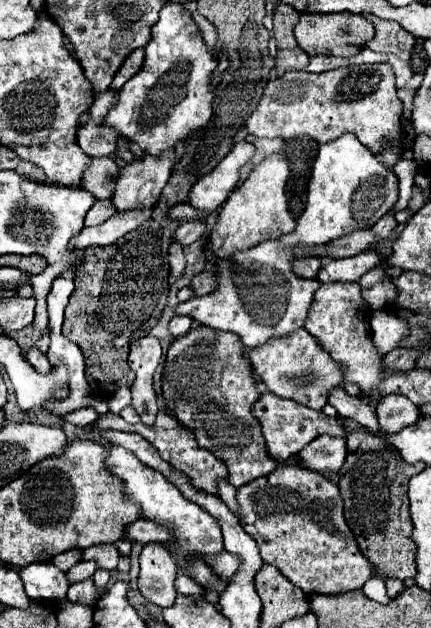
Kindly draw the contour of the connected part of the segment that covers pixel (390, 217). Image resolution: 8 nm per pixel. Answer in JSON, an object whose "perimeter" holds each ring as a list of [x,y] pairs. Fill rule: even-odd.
{"perimeter":[[[390,210],[390,212],[386,212],[386,214],[376,222],[376,226],[374,226],[372,230],[374,230],[374,234],[378,236],[378,240],[386,240],[396,224],[398,224],[398,222],[396,222],[396,218],[394,218],[394,210]]]}

